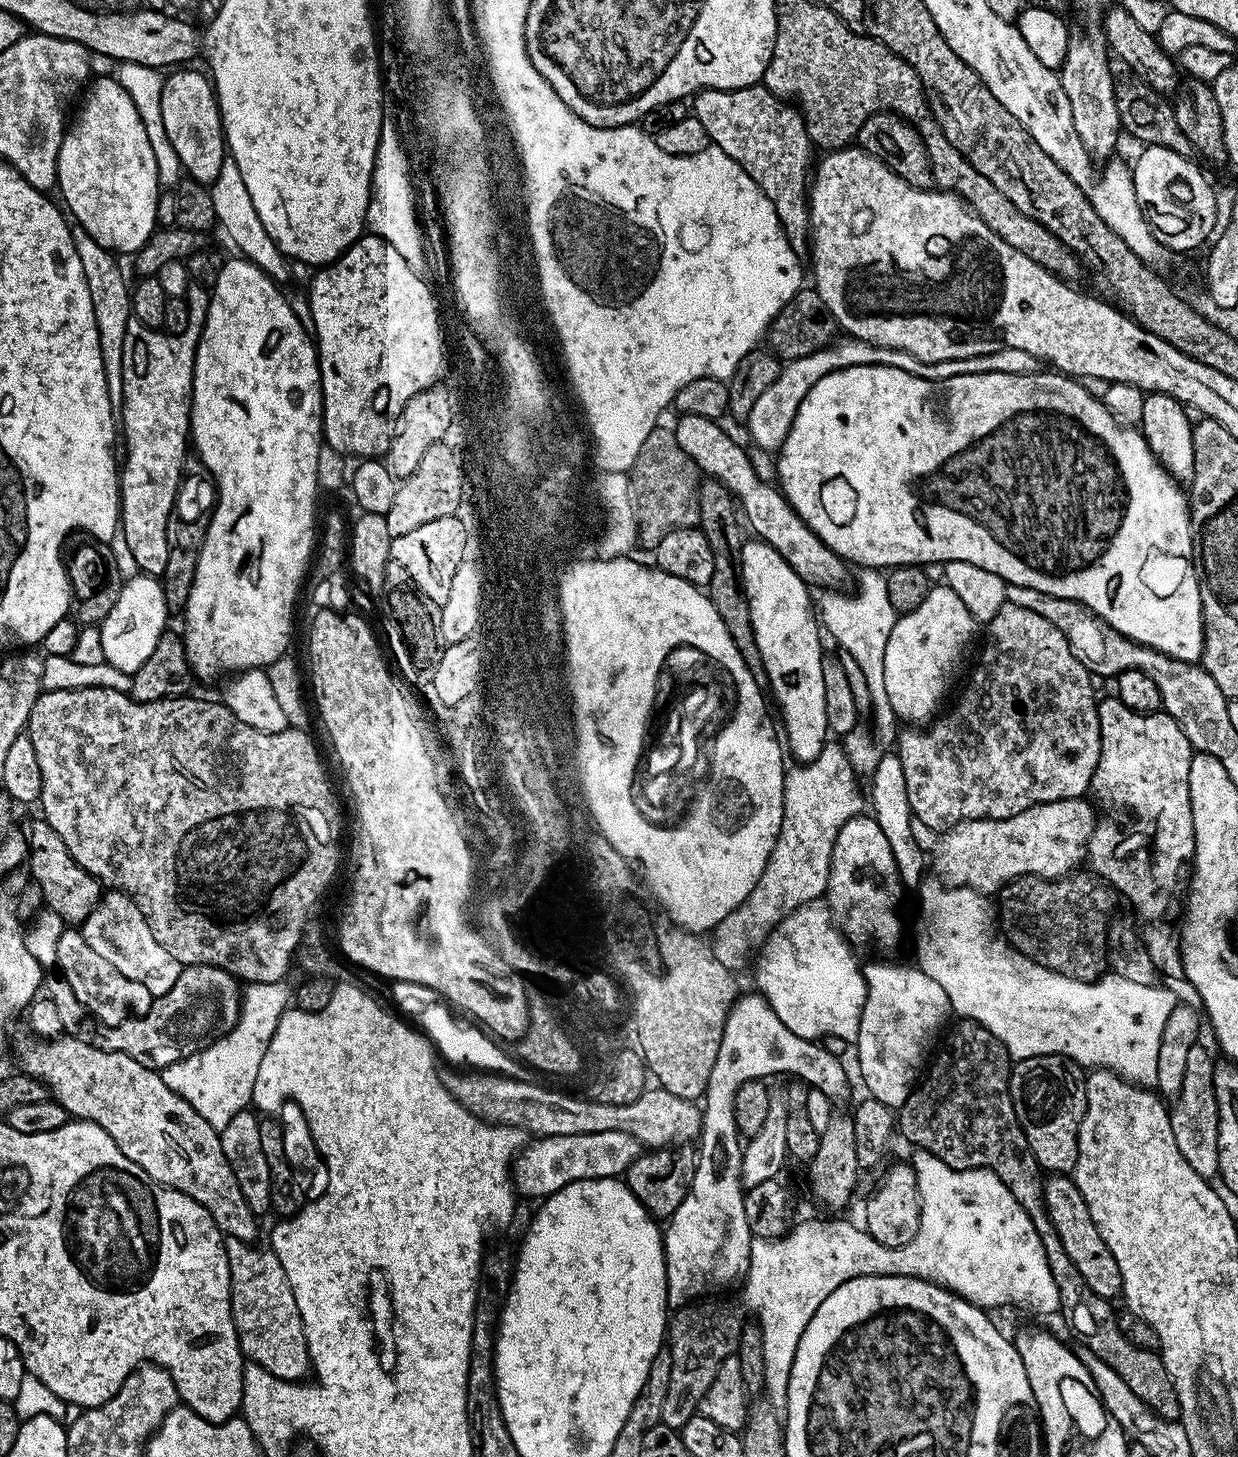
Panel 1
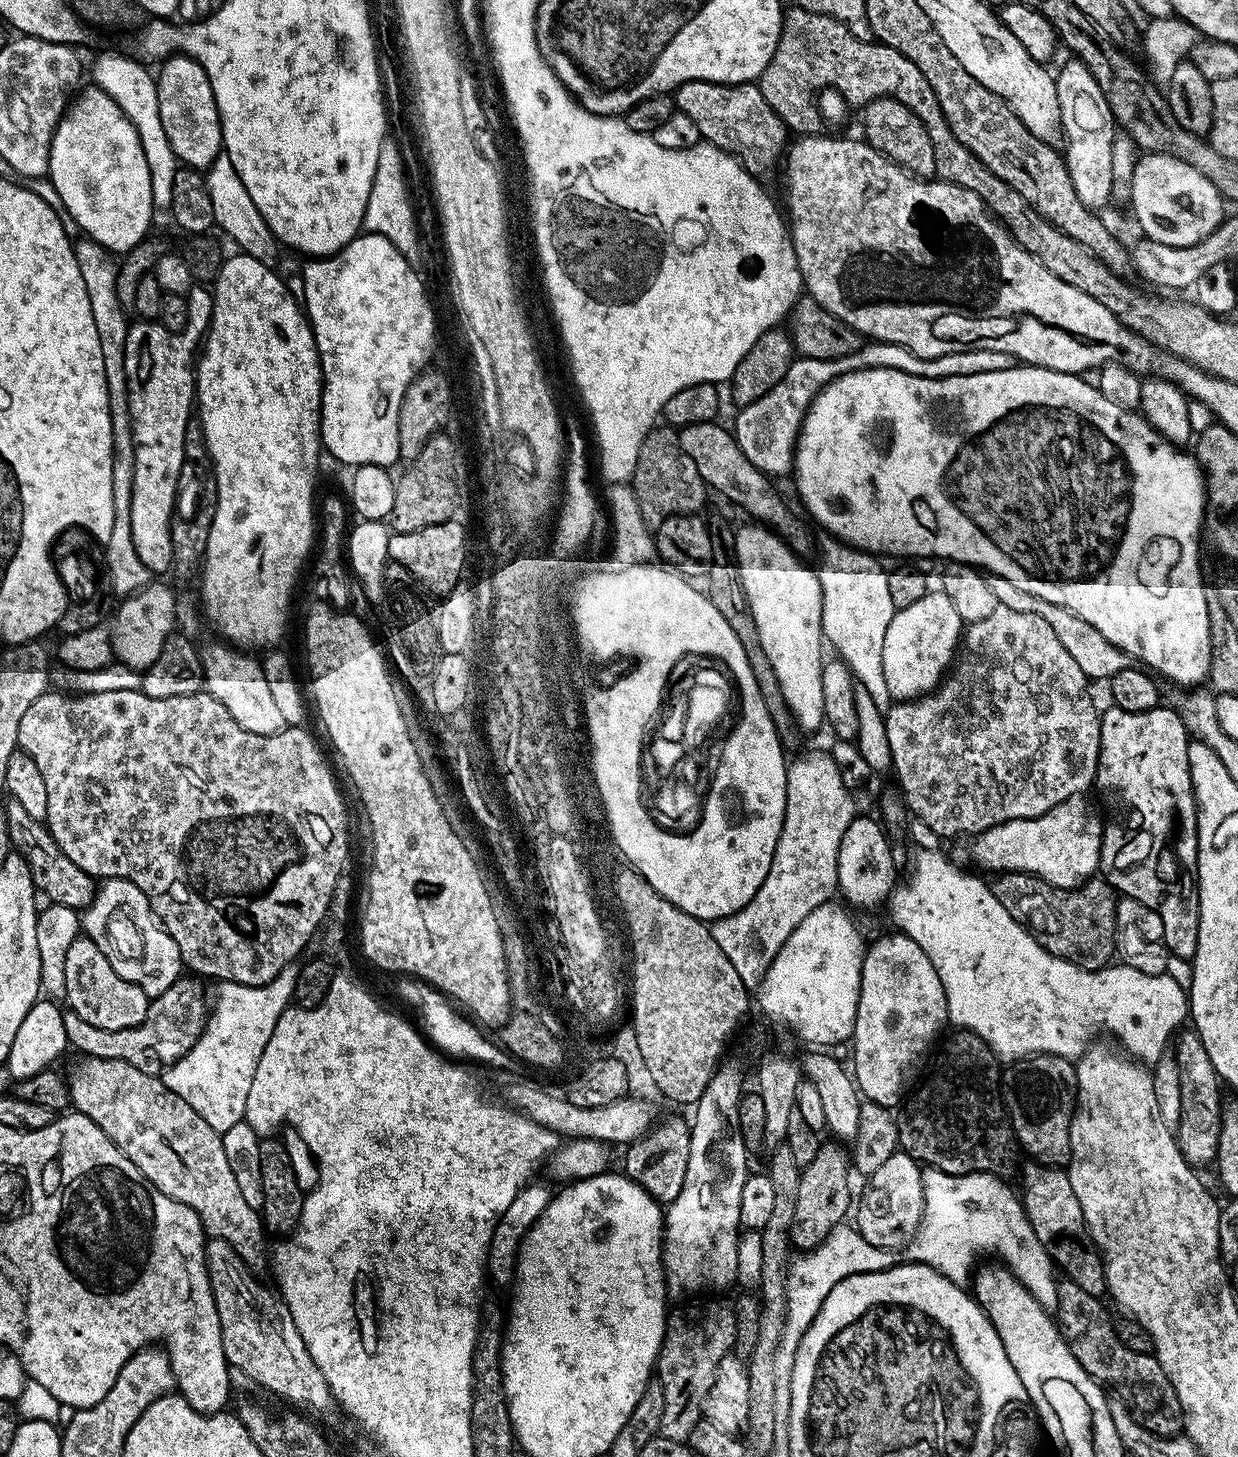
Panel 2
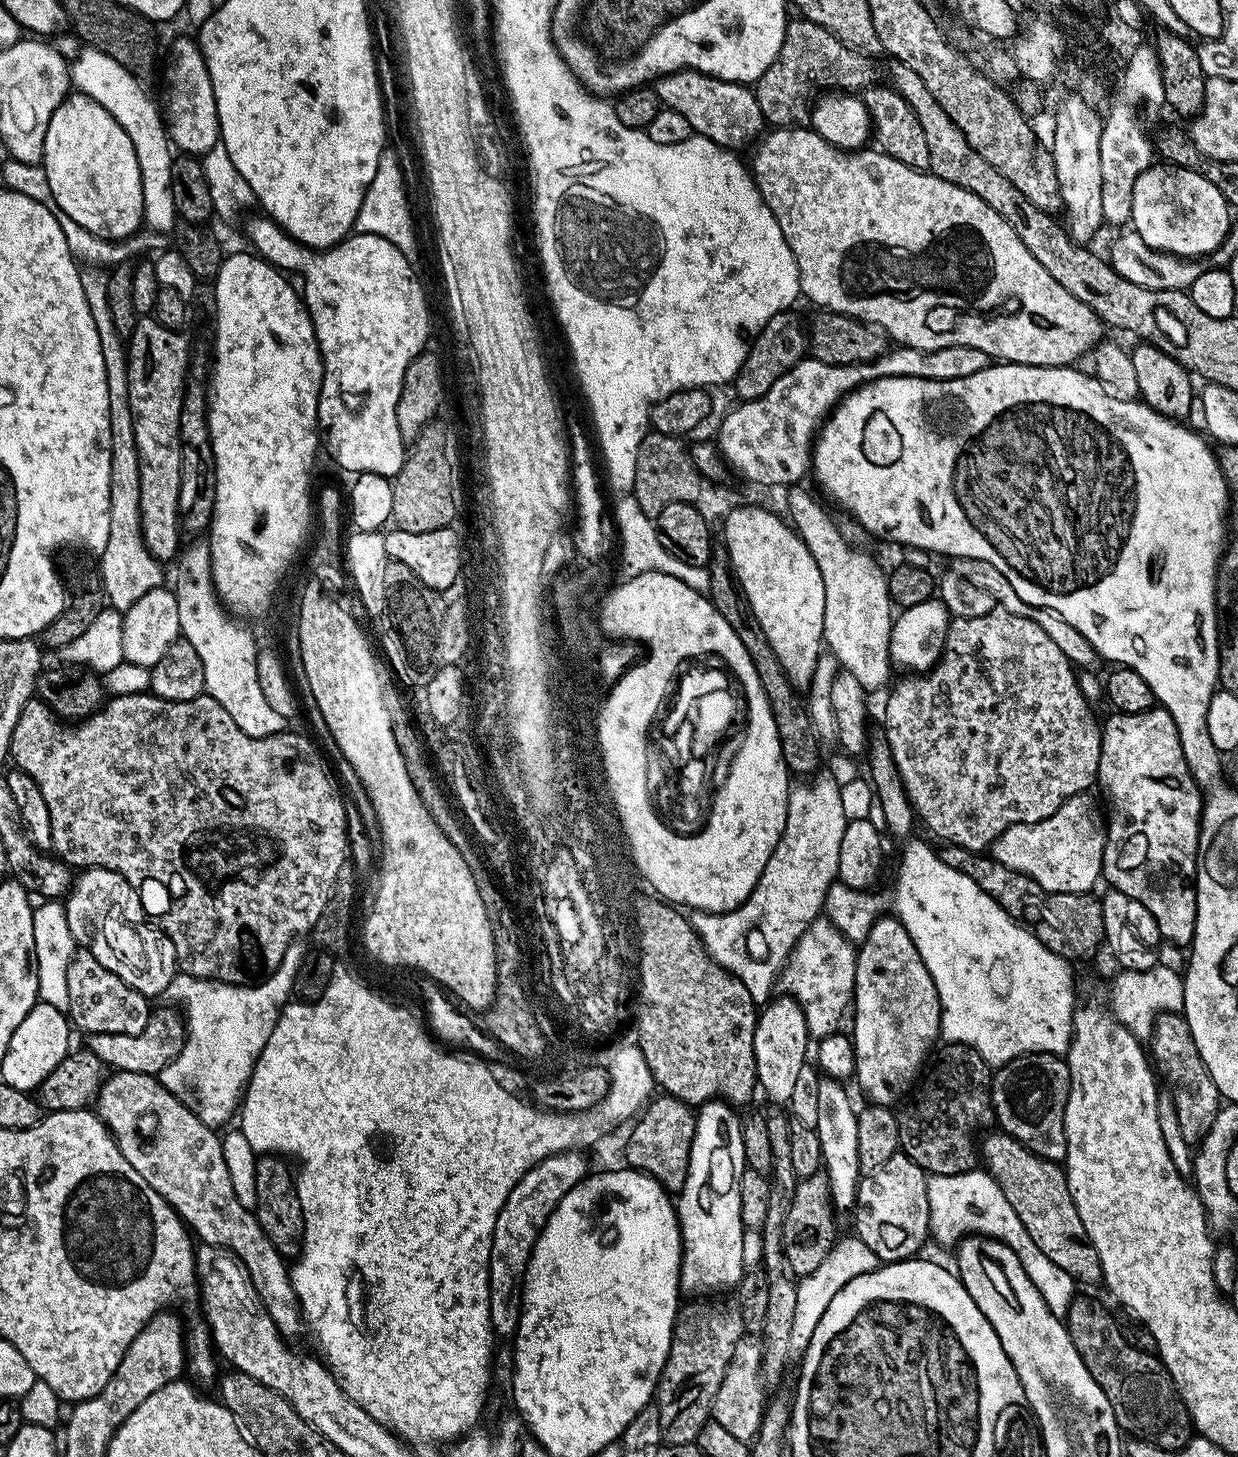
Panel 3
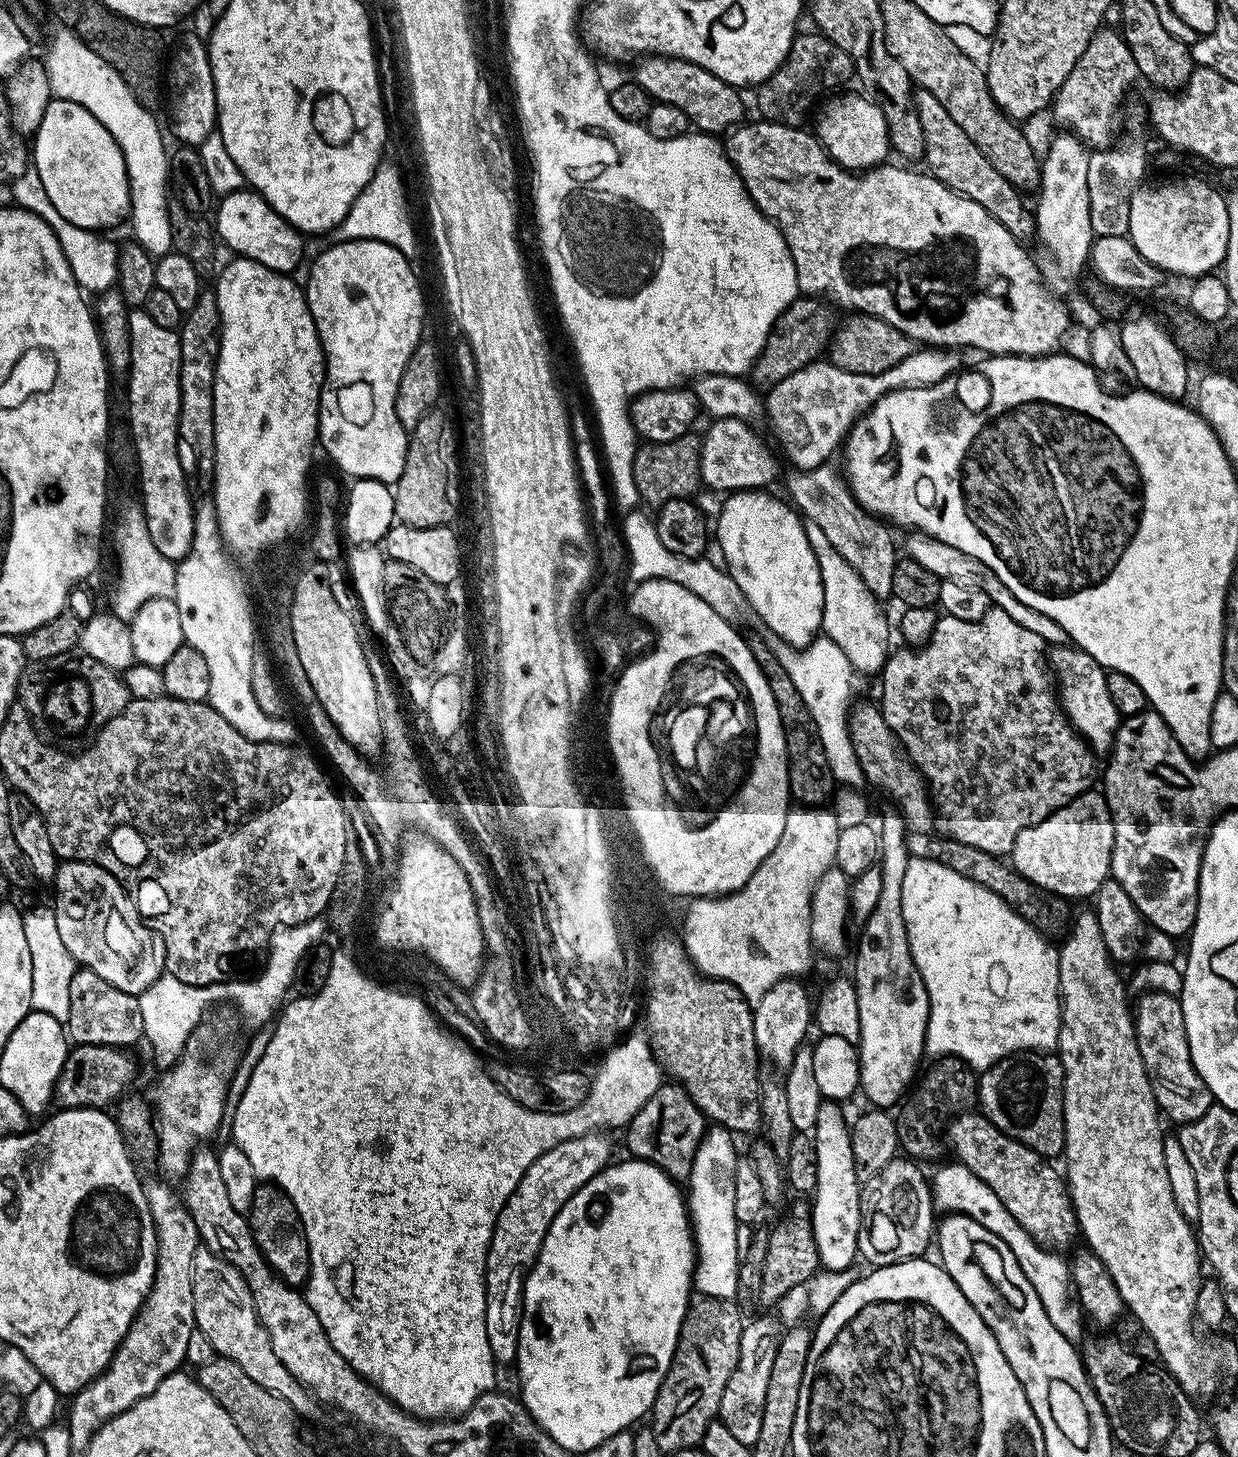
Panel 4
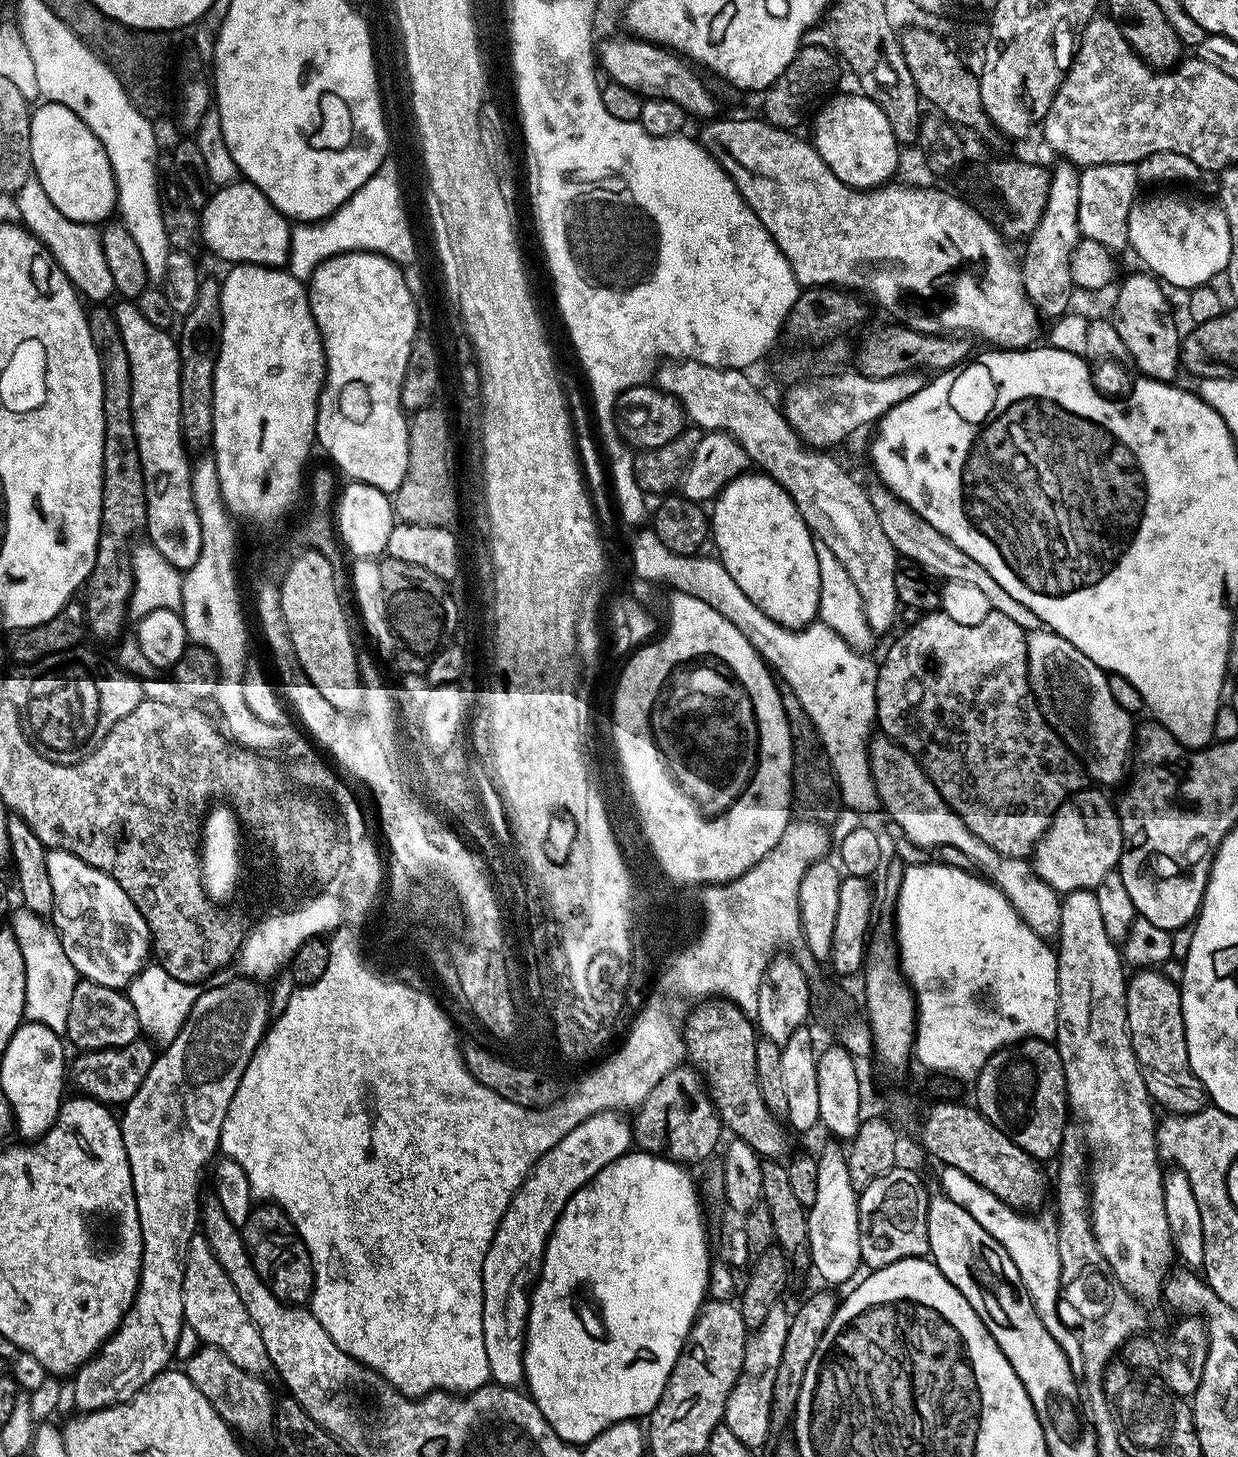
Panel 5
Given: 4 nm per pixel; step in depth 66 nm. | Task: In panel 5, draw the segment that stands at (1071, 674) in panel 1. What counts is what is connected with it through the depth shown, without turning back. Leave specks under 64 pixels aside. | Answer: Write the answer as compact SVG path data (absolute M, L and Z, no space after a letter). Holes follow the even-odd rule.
M935 611L919 617L917 624L912 624L892 645L879 661L876 669L876 724L883 735L890 736L901 744L922 766L924 773L934 782L938 794L962 818L969 830L986 846L994 846L998 854L1018 858L1019 860L1031 857L1036 843L1040 841L1045 830L1052 824L1060 805L1071 797L1072 793L1081 791L1082 765L1067 746L1060 741L1060 736L1044 721L1040 707L1032 696L1032 687L1028 684L1028 638L1026 630L1014 622L1014 618L1006 618L1006 614L993 611L986 614L986 619L978 622L978 626L961 626L954 622L945 612Z

